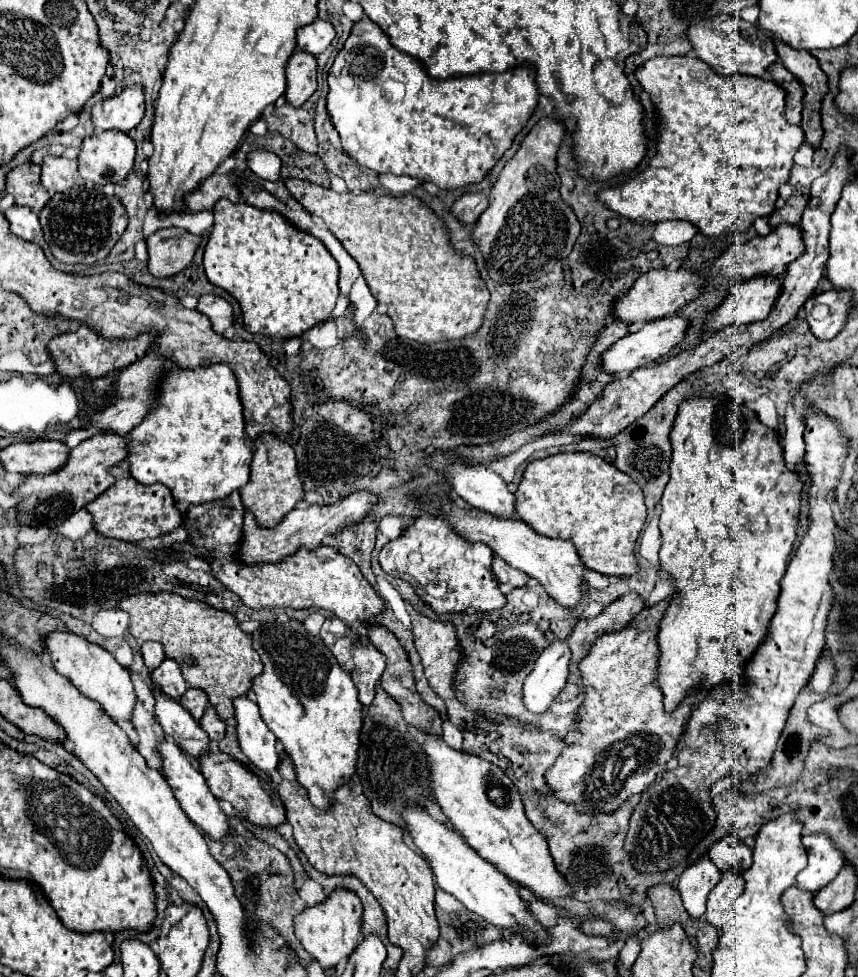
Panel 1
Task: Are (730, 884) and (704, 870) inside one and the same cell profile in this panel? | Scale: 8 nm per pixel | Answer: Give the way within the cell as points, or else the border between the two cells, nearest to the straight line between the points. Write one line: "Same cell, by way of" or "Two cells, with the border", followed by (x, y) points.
Two cells, with the border (703, 917), (707, 908), (709, 893), (720, 882), (722, 873)

